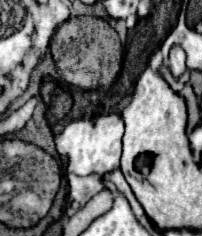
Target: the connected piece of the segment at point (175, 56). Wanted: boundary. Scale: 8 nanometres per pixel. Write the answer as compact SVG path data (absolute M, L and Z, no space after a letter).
M180 46L170 48L170 70L176 78L180 78L186 72L186 54Z

